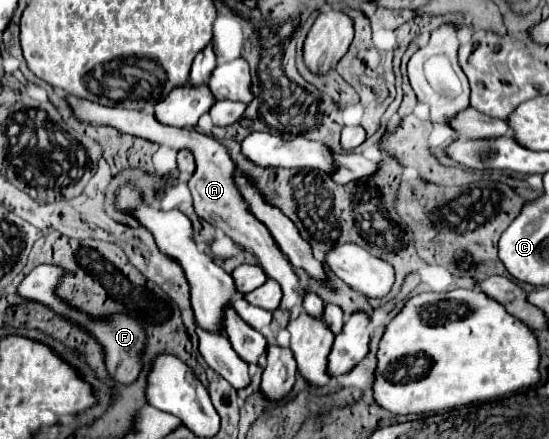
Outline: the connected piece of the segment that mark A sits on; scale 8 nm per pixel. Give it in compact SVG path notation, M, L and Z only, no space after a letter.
M67 96L67 102L73 106L75 114L79 120L85 120L89 124L109 124L117 130L123 130L131 136L141 136L145 140L169 146L169 148L189 148L195 156L197 162L197 170L193 174L193 178L189 180L189 190L193 194L193 202L195 202L195 212L211 222L215 228L223 230L225 236L229 236L233 242L241 244L243 248L251 250L257 258L261 268L265 270L265 274L273 280L277 280L281 284L283 290L283 300L281 300L281 310L287 310L293 316L297 316L299 312L303 312L303 298L309 292L309 288L301 286L301 280L295 272L295 268L289 264L289 258L279 250L279 246L275 244L273 236L269 234L267 226L263 226L251 212L249 204L245 202L245 198L239 192L239 186L235 182L235 162L231 160L231 156L227 154L227 150L213 138L213 136L205 136L193 128L171 128L171 126L163 126L155 120L155 116L137 112L137 110L125 110L125 108L109 108L109 106L101 106L101 104L93 104L89 100L81 100L77 102L75 96Z

